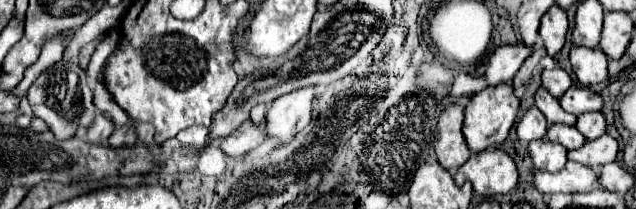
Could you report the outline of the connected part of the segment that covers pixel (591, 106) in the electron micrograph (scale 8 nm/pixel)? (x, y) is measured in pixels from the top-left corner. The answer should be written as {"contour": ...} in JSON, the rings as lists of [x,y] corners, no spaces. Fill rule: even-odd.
{"contour":[[[570,86],[570,90],[566,90],[566,94],[562,94],[558,102],[566,112],[574,116],[580,116],[584,112],[596,112],[604,106],[602,96],[584,86]]]}

